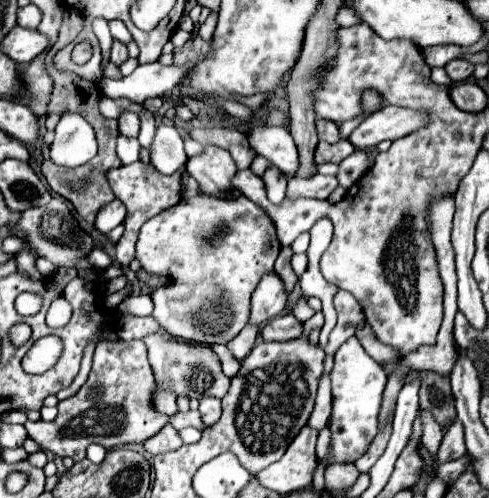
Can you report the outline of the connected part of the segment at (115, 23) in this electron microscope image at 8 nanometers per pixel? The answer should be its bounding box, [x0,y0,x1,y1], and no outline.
[109,20,131,44]

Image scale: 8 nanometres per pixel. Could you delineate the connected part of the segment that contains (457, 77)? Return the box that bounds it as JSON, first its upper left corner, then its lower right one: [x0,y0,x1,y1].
[445,60,473,84]

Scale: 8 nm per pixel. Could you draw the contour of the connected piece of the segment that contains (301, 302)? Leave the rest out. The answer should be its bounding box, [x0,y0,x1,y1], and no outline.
[293,296,313,322]

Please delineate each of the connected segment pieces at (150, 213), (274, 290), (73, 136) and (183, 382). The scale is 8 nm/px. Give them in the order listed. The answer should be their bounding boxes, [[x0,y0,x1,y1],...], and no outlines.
[[105,162,181,268],[251,272,289,326],[49,114,97,168],[143,332,229,398]]

